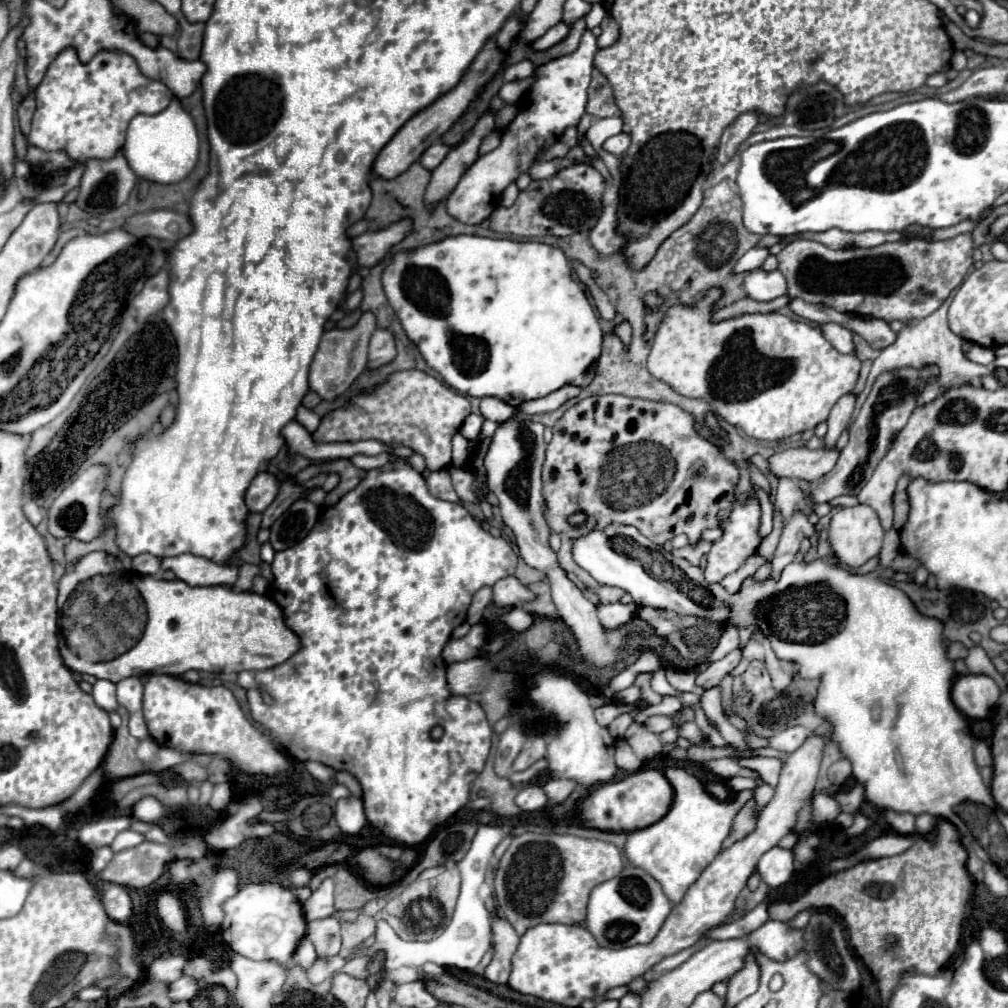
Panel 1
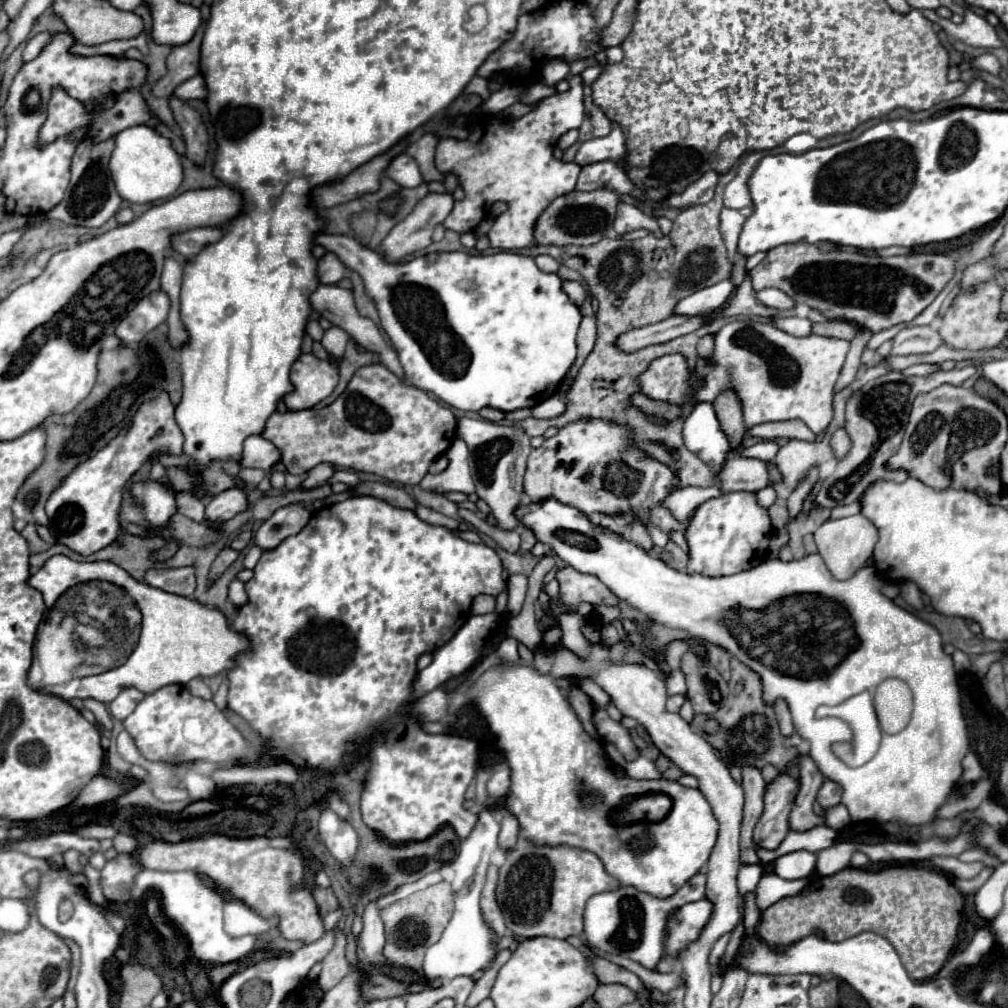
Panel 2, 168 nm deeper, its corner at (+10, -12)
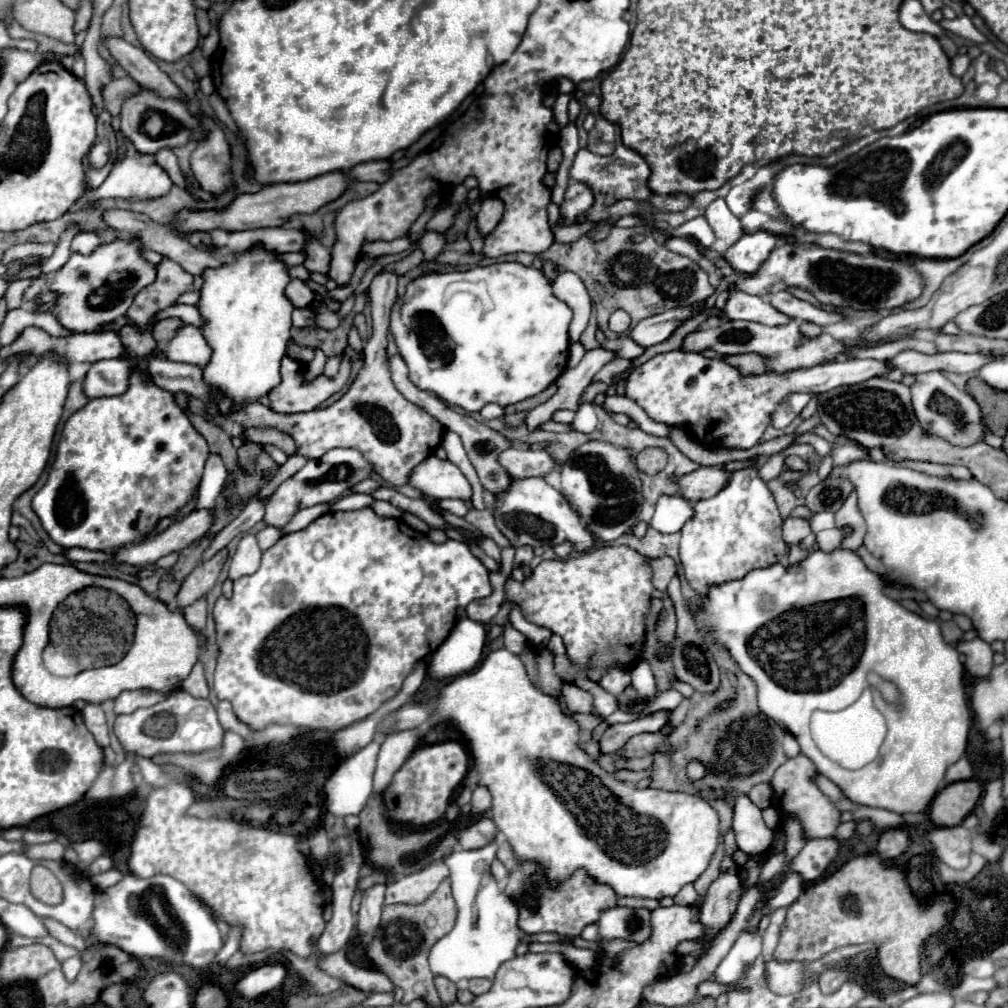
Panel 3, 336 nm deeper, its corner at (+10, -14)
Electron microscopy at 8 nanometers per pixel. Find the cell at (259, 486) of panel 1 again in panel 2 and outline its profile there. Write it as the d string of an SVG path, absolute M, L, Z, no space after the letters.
M230 488L230 490L224 490L220 494L216 494L208 504L206 504L206 520L208 522L226 522L230 520L232 516L236 516L238 512L246 510L248 506L248 500L246 500L246 494L238 488Z

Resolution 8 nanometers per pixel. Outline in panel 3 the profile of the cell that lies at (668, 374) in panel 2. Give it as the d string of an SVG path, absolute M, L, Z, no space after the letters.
M672 350L664 354L656 354L648 362L636 366L632 374L626 378L626 396L638 402L652 420L666 422L670 426L686 424L698 440L710 444L722 444L724 448L752 448L760 442L766 426L770 424L770 414L776 404L796 388L796 392L828 392L838 386L860 384L874 376L886 376L892 370L902 370L904 374L920 374L920 372L974 372L984 364L996 360L992 354L980 352L942 352L942 354L922 354L916 350L902 350L894 358L888 360L842 360L830 362L808 372L792 372L792 376L742 376L736 368L728 366L720 358L704 358L698 352Z

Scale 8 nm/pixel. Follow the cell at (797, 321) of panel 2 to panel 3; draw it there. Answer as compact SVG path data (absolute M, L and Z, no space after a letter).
M734 284L730 286L732 294L726 304L726 314L732 320L752 320L766 326L786 326L790 316L778 312L772 304L768 304L760 296L748 296L744 292L736 292Z

